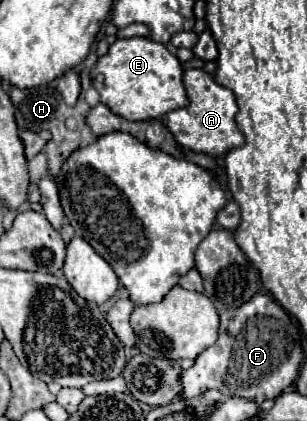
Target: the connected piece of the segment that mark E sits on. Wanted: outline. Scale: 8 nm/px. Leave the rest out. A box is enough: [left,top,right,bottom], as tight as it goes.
[92,36,188,120]

